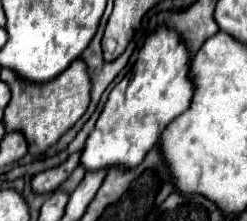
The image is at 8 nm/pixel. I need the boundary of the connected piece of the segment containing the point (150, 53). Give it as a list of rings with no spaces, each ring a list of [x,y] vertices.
[[[156,28],[144,42],[136,64],[114,86],[102,114],[82,150],[80,164],[86,172],[136,168],[152,150],[168,124],[188,110],[194,86],[188,78],[188,52],[180,36],[170,28]]]

